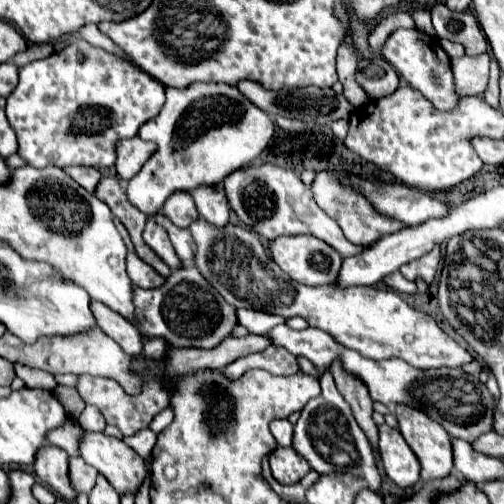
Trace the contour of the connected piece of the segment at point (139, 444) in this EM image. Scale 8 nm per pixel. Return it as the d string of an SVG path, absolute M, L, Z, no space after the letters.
M145 428L145 430L141 430L141 432L137 432L137 434L129 436L129 438L123 438L123 440L125 440L125 444L129 444L141 458L145 458L145 456L149 456L149 452L151 452L153 446L155 446L157 434L155 434L153 430L149 430L149 428Z

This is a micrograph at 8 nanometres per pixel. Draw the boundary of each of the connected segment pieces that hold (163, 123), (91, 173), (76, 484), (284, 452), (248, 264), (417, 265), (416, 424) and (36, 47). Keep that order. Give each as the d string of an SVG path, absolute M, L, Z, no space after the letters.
M201 82L189 86L189 90L173 90L171 86L165 86L165 94L167 102L159 116L141 126L141 138L153 140L157 144L157 152L145 162L141 172L127 182L129 202L133 202L147 216L161 212L165 200L173 192L193 192L199 186L219 184L233 170L259 158L273 136L273 122L269 116L263 110L257 110L257 106L253 106L235 86L225 86L221 82Z
M67 166L65 172L79 184L83 186L87 192L95 192L99 180L101 180L101 174L99 170L93 170L93 168L83 168L83 166Z
M69 458L69 480L77 494L89 494L95 486L97 474L99 472L93 466L81 462L81 458Z
M281 446L271 452L269 464L271 464L273 478L285 486L297 484L311 470L305 458L301 458L293 448L281 448Z
M195 220L189 230L197 242L195 264L209 284L235 308L253 308L285 318L301 316L309 326L325 330L343 346L349 346L371 360L395 356L413 368L423 370L441 366L461 368L465 362L473 360L473 356L449 338L429 314L411 308L393 290L373 286L333 290L333 286L289 284L285 282L285 274L271 262L269 250L253 230L233 224L229 224L227 230L213 230L213 226L205 226L205 222L199 220Z
M435 246L433 250L429 250L427 254L423 254L423 258L417 258L413 260L411 264L405 264L401 266L401 274L409 280L417 280L417 278L423 278L427 284L433 282L433 276L437 272L439 266L439 260L441 260L441 248Z
M397 406L395 416L399 420L399 432L421 462L421 480L441 480L449 476L453 470L453 448L451 436L445 432L445 428L433 422L427 414L413 410L411 406Z
M31 44L25 52L17 54L13 60L17 62L17 66L25 66L33 60L41 60L41 58L47 58L51 52L55 52L53 44Z

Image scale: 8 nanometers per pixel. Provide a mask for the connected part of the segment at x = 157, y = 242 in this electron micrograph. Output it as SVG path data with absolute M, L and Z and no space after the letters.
M151 218L147 220L145 224L145 230L143 230L143 240L147 242L147 246L151 246L171 268L177 268L181 266L181 260L177 258L173 246L171 246L171 240L165 232L165 228L157 222L153 222Z

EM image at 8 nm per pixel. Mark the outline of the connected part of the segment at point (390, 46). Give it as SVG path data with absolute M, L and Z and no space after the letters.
M399 28L391 32L387 42L383 44L381 54L409 82L409 86L419 90L429 102L433 102L433 106L441 110L449 110L457 106L459 98L457 94L453 94L453 74L449 66L449 57L443 52L438 40L417 28Z

